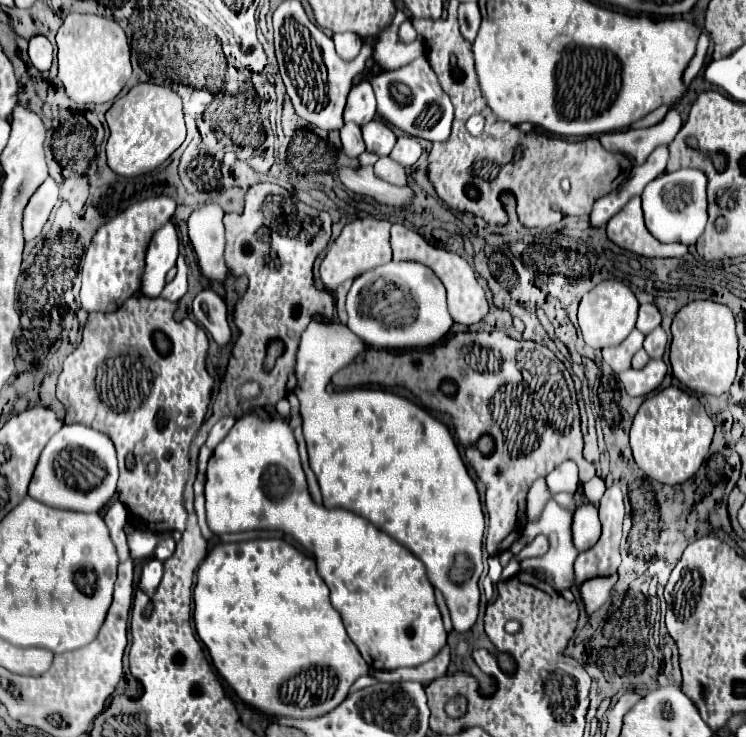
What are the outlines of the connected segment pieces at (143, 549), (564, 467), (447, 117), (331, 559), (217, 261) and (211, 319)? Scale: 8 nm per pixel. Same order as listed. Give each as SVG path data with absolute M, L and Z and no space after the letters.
M132 529L128 535L128 545L130 545L130 553L134 559L144 559L150 557L160 541L160 533L148 533L148 531L140 531L140 529Z
M566 461L562 465L558 465L548 477L548 487L552 493L558 493L558 491L576 491L578 487L578 469L572 461Z
M418 57L394 71L380 71L378 75L368 77L368 83L376 93L378 115L382 115L398 129L428 141L446 141L450 137L454 107L450 103L450 97L442 91L436 73L428 67L426 57Z
M248 413L236 421L226 439L214 449L206 473L206 521L214 535L258 527L280 529L306 547L316 557L318 573L330 587L332 605L342 615L350 639L372 669L394 671L398 667L418 667L446 645L446 631L424 563L360 515L344 509L326 509L312 501L306 489L296 439L286 419L274 417L272 421L264 421L258 413Z
M202 205L188 219L188 235L198 255L202 275L212 283L226 281L224 261L224 211L220 205Z
M204 289L194 299L194 317L198 323L204 325L204 329L212 335L212 339L218 343L218 347L226 347L232 339L232 329L228 325L228 309L224 299L212 291Z

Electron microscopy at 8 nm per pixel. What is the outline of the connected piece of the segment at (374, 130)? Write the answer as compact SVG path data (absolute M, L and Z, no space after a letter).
M374 119L370 123L366 123L362 127L364 133L364 141L366 141L366 149L376 153L376 155L390 155L394 143L396 143L396 135L394 131L380 119Z

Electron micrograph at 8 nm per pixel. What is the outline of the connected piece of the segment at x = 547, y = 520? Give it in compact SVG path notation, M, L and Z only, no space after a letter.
M550 501L546 507L544 507L544 513L540 515L540 521L536 523L528 523L523 534L526 537L528 544L532 542L532 539L538 535L538 533L544 533L548 539L550 539L550 551L540 557L540 559L526 559L522 563L522 569L524 571L530 571L544 577L552 589L556 591L566 591L566 589L572 589L574 587L574 577L572 577L572 565L574 565L574 559L578 557L578 549L574 547L572 543L572 511L570 509L564 509L560 507L556 501Z

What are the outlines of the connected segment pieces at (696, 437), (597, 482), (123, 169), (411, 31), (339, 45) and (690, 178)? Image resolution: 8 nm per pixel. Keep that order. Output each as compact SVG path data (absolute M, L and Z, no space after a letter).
M670 385L650 395L634 415L630 445L634 461L650 477L666 485L678 485L694 477L704 463L714 435L714 421L698 397Z
M598 476L592 478L589 482L583 485L584 494L591 503L598 503L602 498L606 485L605 482Z
M152 82L134 85L126 95L118 97L106 111L110 139L106 145L108 167L122 177L136 177L162 165L186 139L182 101L162 85Z
M406 19L406 21L404 21L400 27L398 27L398 37L402 39L402 43L410 43L410 41L416 41L418 33L416 33L416 29L412 27L410 19Z
M338 33L332 37L336 43L336 53L344 59L344 61L352 61L358 55L358 43L360 37L356 33Z
M678 169L664 173L656 181L648 183L642 193L642 209L648 231L662 243L694 245L702 235L706 213L706 175L698 169Z

